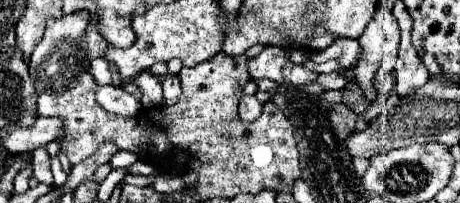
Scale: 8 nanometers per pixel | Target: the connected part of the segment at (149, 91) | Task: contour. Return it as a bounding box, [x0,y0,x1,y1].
[132,71,162,109]

